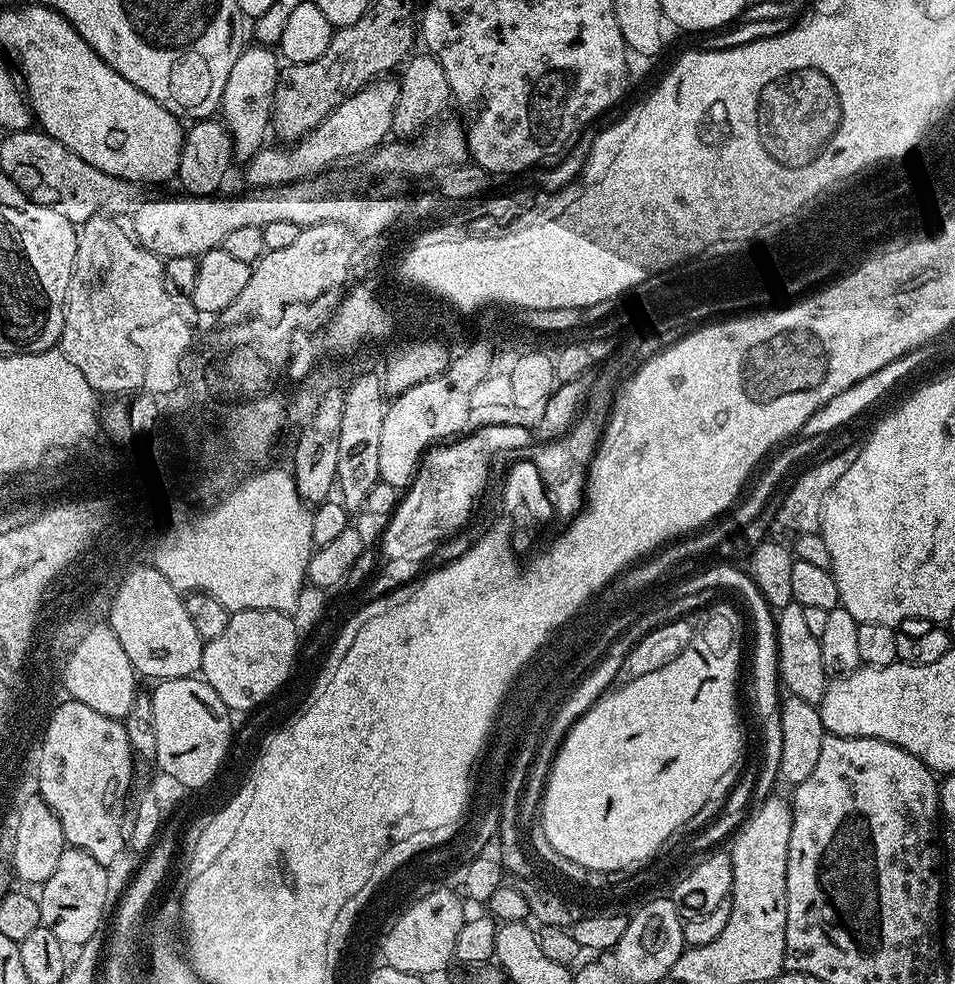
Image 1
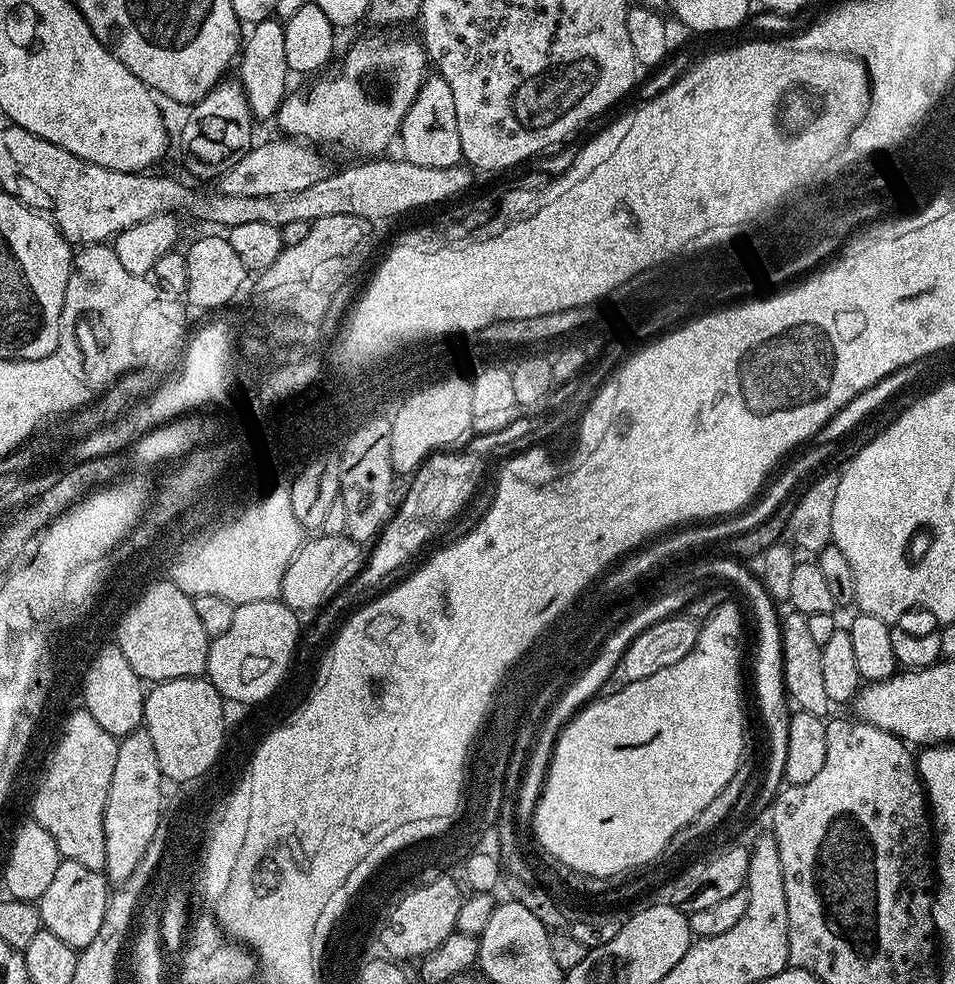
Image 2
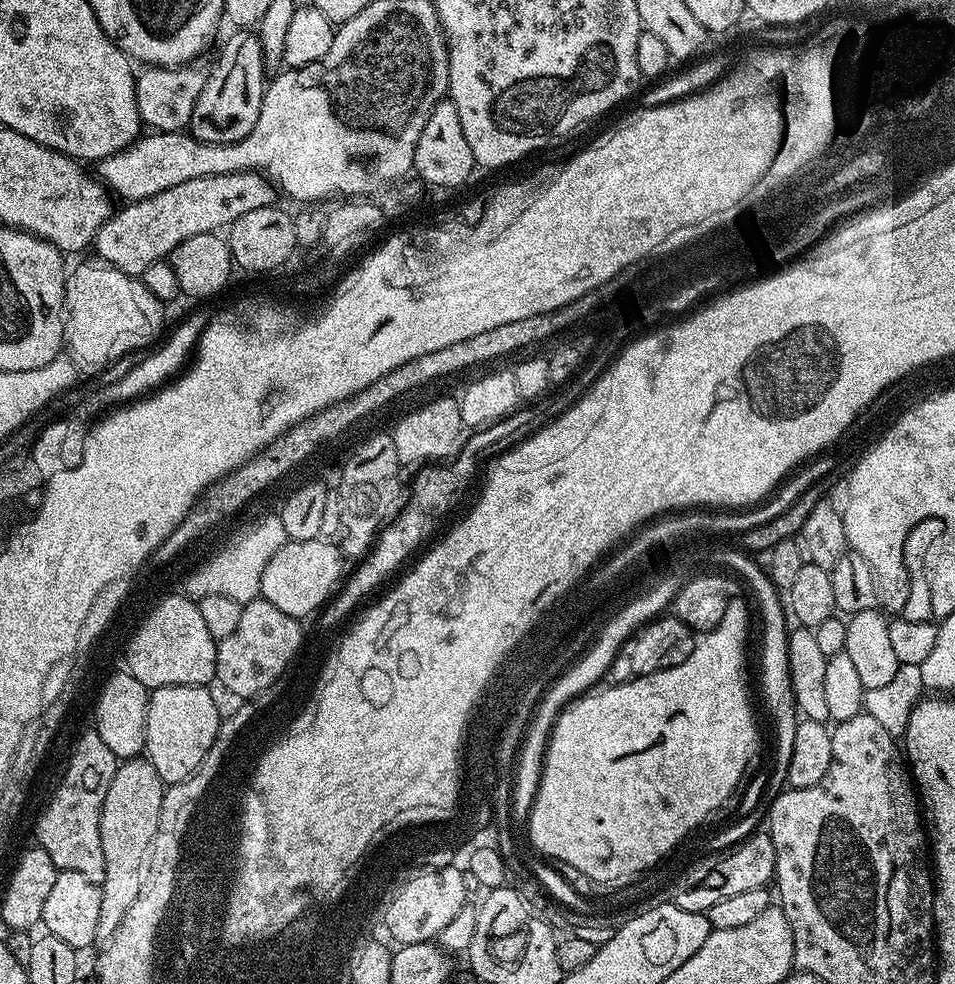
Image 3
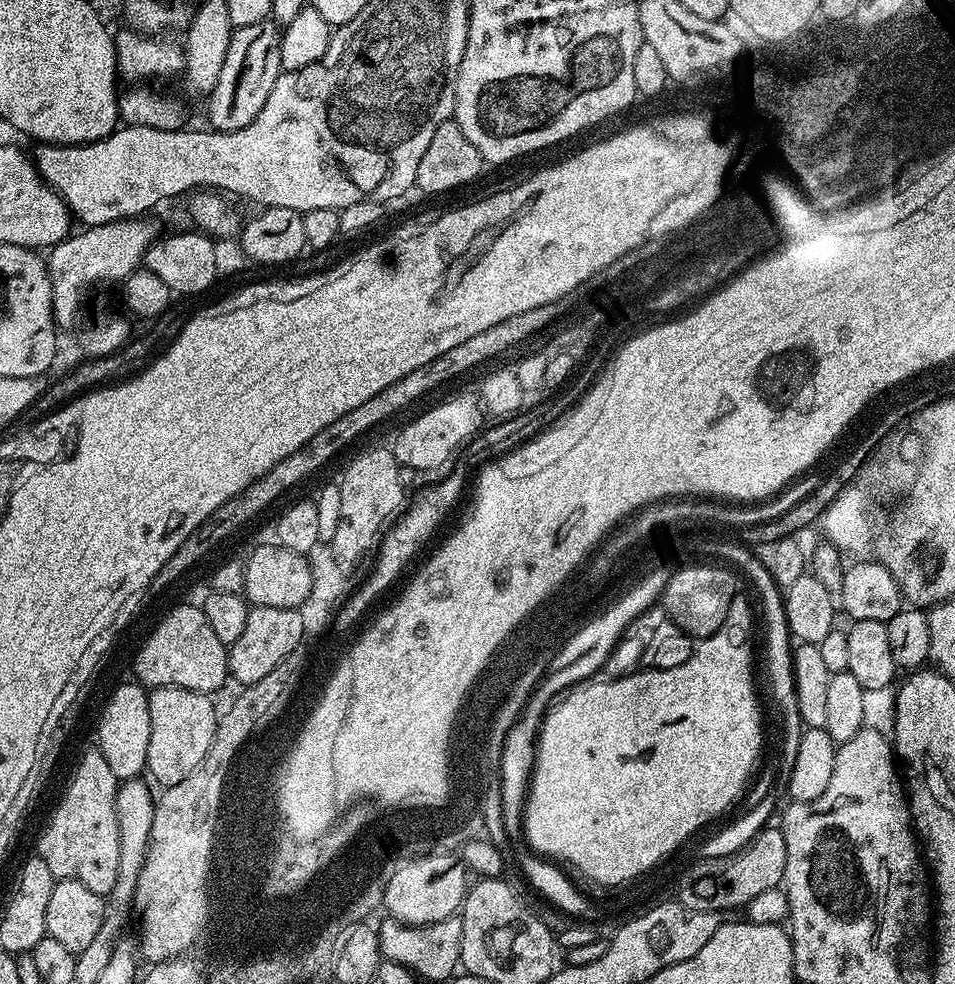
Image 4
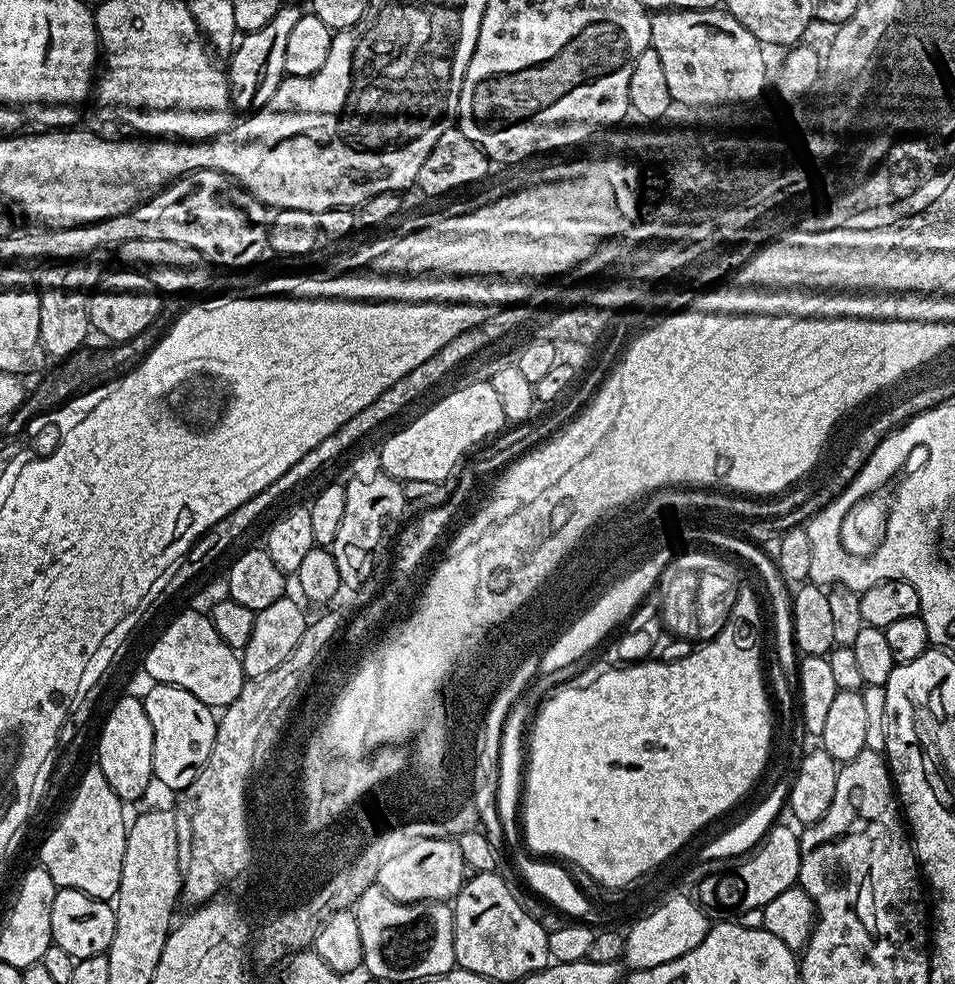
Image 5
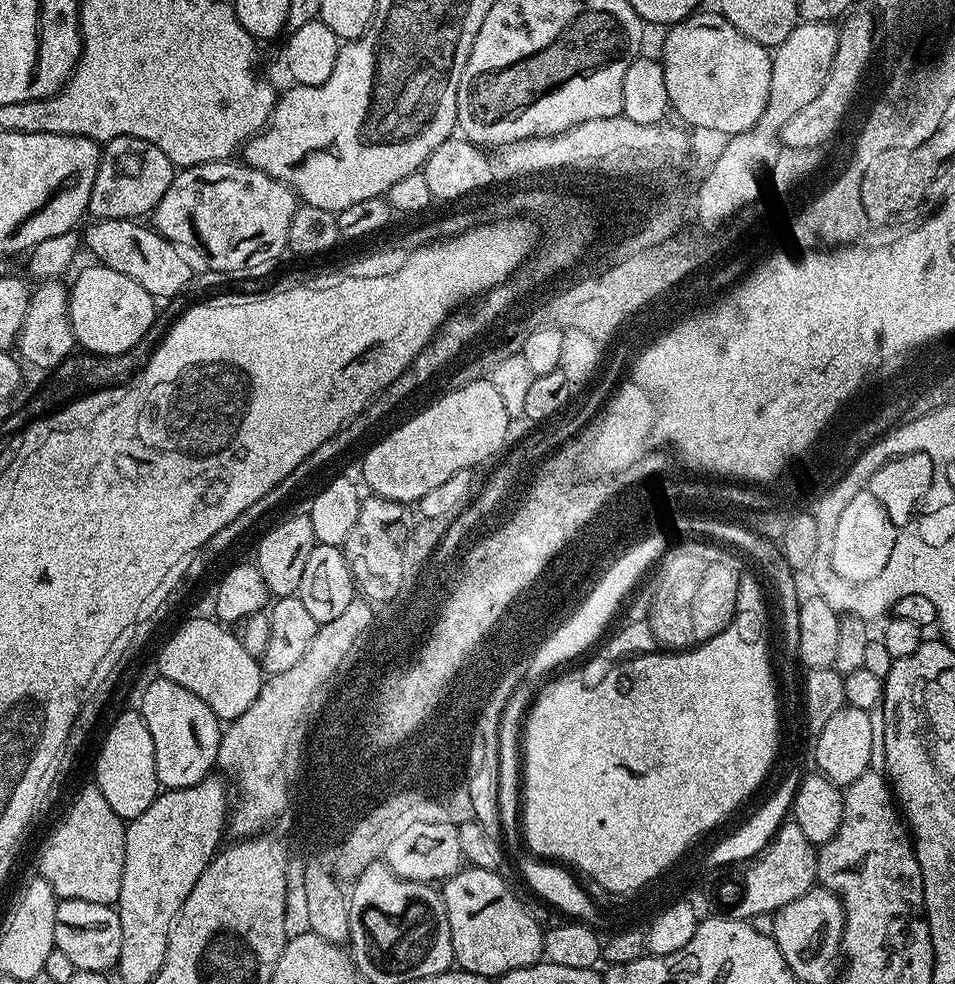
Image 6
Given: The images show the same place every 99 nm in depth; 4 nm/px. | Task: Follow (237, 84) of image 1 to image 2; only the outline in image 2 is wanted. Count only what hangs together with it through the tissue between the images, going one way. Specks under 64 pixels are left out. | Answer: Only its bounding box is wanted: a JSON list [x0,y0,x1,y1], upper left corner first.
[238,18,289,121]

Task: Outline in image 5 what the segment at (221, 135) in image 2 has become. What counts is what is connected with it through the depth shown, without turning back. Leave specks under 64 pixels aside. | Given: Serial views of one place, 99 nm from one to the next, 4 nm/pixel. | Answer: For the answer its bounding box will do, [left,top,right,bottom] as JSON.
[226,6,302,114]

